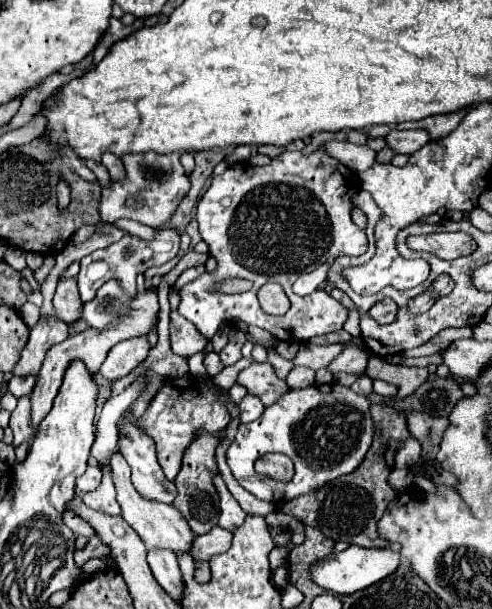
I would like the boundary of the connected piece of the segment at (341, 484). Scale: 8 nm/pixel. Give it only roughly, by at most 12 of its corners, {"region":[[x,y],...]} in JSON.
{"region":[[371,405],[375,437],[351,475],[283,511],[335,541],[389,547],[377,523],[405,415]]}

